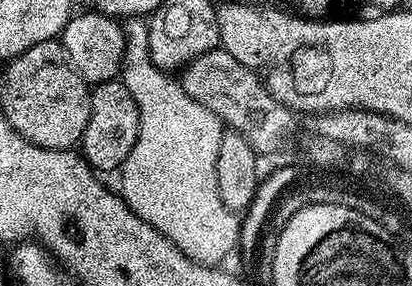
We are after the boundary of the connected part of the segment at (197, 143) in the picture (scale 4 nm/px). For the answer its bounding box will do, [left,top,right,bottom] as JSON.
[120,19,239,267]

